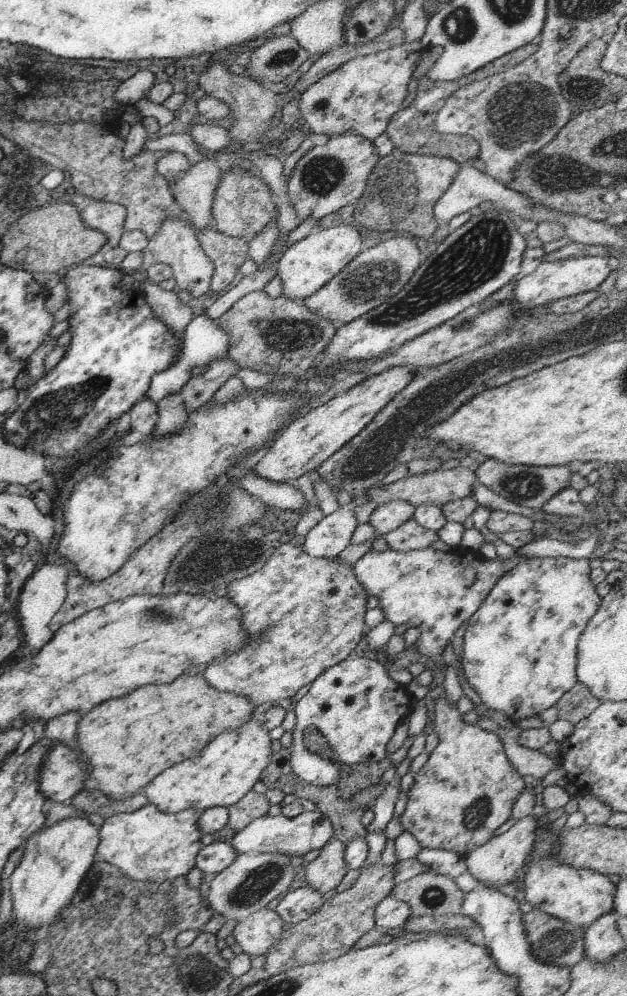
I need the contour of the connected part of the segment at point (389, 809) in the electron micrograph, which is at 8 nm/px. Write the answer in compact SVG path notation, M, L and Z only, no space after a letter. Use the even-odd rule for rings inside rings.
M398 765L388 768L382 774L380 781L384 784L384 790L376 798L376 802L371 808L375 818L367 827L368 834L370 832L386 832L386 826L392 820L399 795L399 773L396 772L396 768L398 768Z

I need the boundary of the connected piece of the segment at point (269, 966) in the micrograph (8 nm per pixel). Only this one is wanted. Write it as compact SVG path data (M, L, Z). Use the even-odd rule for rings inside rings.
M382 863L360 868L360 876L351 888L324 901L318 912L306 920L285 929L266 955L265 970L270 977L296 967L338 958L354 949L354 942L377 927L375 908L391 894L396 883L395 872L395 865Z

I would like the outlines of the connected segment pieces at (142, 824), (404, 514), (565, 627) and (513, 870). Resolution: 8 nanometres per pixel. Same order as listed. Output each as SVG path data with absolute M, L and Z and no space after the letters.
M152 803L131 813L118 813L99 827L100 844L94 861L102 860L116 866L124 872L123 876L134 882L164 882L186 876L196 866L196 856L203 847L199 822L200 812L196 809L167 813Z
M395 500L377 505L376 510L369 518L369 522L372 524L372 528L376 528L376 532L383 536L412 519L414 511L415 506L412 503Z
M556 556L525 559L496 582L484 602L466 622L458 636L461 641L460 661L470 686L490 710L498 710L516 723L550 710L568 690L578 684L578 638L603 601L590 578L591 572L588 558L576 560Z
M534 816L519 818L518 822L502 832L488 844L471 850L468 854L462 855L466 862L468 872L479 882L483 882L489 889L496 886L508 884L519 885L527 868L528 860L533 853L535 846L535 836L537 834L537 822Z

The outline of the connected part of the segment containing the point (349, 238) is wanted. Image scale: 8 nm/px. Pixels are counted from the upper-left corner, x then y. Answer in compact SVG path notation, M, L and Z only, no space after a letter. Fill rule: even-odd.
M336 226L333 228L316 228L305 238L290 245L278 262L277 274L282 280L282 296L302 302L312 296L324 284L330 282L360 251L362 246L360 232L352 226Z

